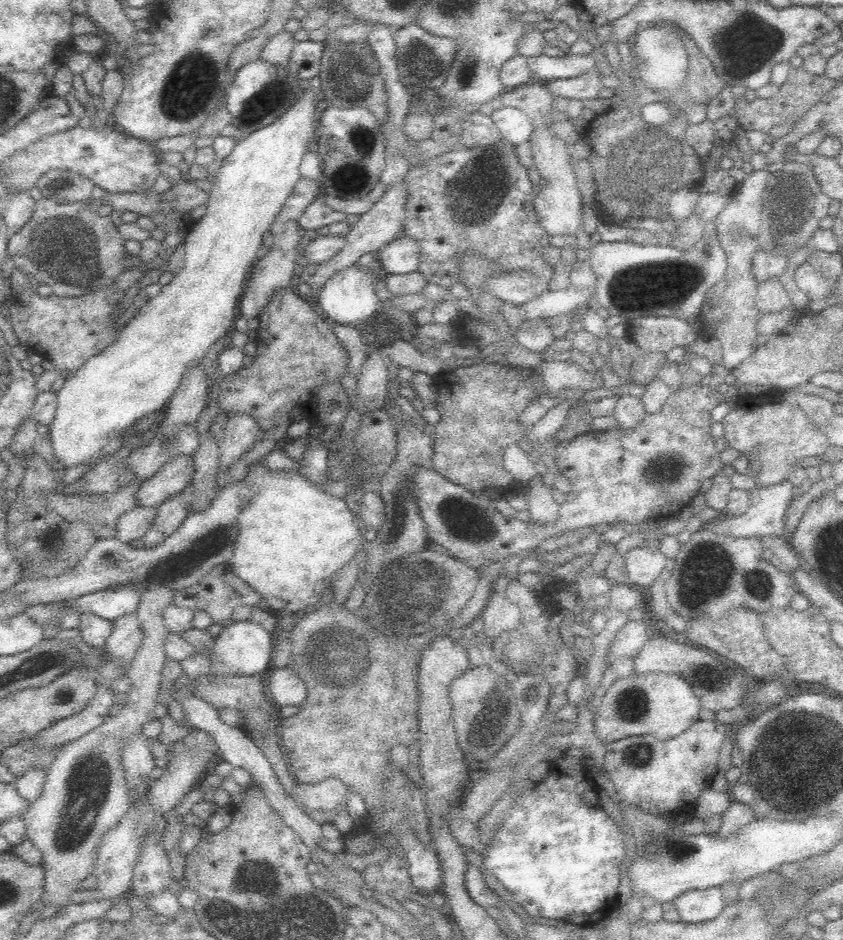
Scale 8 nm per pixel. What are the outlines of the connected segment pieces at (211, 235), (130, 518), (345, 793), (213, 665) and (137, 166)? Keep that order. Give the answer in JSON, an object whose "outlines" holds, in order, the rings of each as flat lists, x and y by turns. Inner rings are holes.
{"outlines":[[[312,89,308,90,306,90,302,96,298,97,298,100,293,106,284,112,279,119,276,119,272,124,269,124,260,130,256,130,256,132,248,133,248,136,238,140,231,150,231,153,216,164,217,174,211,178,211,188,208,191,208,200,206,202,206,213,197,220,196,224,194,224,194,228,188,232,182,244,185,250,185,264,183,265,183,268,174,275,174,278,170,283,162,286,162,291,158,296,147,301,140,310,138,310,136,315,128,318,128,324,122,328,122,332,120,332,120,336,118,336,118,340,116,340,114,344,110,344,110,347,106,348,101,354,90,358,82,368,77,370,77,373,74,376,65,380,62,388,56,393,57,408,52,423,49,425,49,438,53,454,57,461,56,464,60,468,70,468,79,464,90,463,92,459,101,457,101,450,110,441,114,438,121,438,122,434,130,428,130,426,135,425,144,417,153,416,155,412,166,407,168,401,172,398,174,392,176,392,178,384,180,384,180,380,182,380,182,376,184,376,186,369,193,368,204,362,204,358,208,355,210,347,223,343,224,335,228,330,231,330,231,327,235,324,236,310,239,308,239,301,242,297,245,284,247,283,246,276,248,276,248,273,251,273,251,269,258,261,256,252,263,246,262,236,268,232,276,215,280,212,282,206,284,206,290,193,294,190,297,180,300,179,300,171,298,168,302,162,304,153,313,148,312,141,314,139,314,132,316,130,316,124,318,124,320,112,316,114,316,98,314,98]],[[136,505,118,518,114,537,125,543,141,540,150,528,150,524,154,522,154,516,156,516,156,507]],[[326,778,317,784,298,784,294,795,302,807,313,811,339,813,350,796,348,787,338,778]],[[250,619,232,622,232,624,230,622,230,625,224,626,219,635,215,637,212,652,209,655,209,674,216,677,226,675,260,676,268,668,268,662,272,662,270,658,273,648,272,639,270,632]],[[78,124,70,130,46,135,28,148,9,156,1,166,1,177,8,188,28,191,36,186,42,174,60,168,85,176,92,180,94,186,100,186,110,194,142,193,152,189,161,174,158,169,160,160,154,141,133,137,114,127,82,128]]]}

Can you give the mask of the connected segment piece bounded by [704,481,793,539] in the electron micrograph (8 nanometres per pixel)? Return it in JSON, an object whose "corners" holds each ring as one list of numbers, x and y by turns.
{"corners":[[784,481,780,484,773,484,770,486,758,487,753,486,752,483,748,484,749,507,748,510,741,515,732,517,719,517,714,522,708,522,704,529,716,533,716,535,730,535,730,537,785,537,785,514,790,506,792,497,793,485]]}

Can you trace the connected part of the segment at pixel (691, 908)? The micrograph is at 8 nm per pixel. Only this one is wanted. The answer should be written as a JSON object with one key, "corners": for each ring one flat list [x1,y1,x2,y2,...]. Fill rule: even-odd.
{"corners":[[718,887,686,892,674,900,680,921,684,923,701,923,712,920,725,908,726,903,725,888]]}

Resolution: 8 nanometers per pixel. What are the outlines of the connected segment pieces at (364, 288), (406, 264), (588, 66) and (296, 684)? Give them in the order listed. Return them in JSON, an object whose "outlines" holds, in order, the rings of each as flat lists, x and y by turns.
{"outlines":[[[353,265,337,274,334,274,320,289,315,306,326,314,326,319,337,324,356,326,364,322,372,322,378,317,380,300,374,292,374,283,379,276,373,274,373,270]],[[402,234,386,246,382,246,375,257,387,274,404,275,415,272,419,264,418,241]],[[567,50,564,56,550,57,542,53,538,56,527,57,533,74,538,79,548,80,548,82,558,78,574,78,596,69,598,62,594,59,589,53,573,55]],[[290,667,273,668,274,674,266,684,266,691,273,706,298,706,306,700,307,688]]]}

